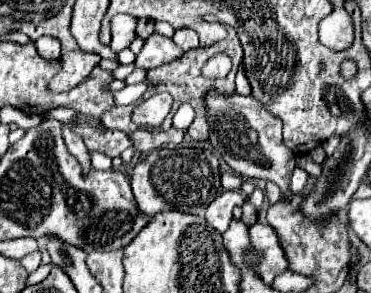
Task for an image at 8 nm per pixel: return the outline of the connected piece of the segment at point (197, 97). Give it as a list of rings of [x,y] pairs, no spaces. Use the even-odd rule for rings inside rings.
[[[226,27],[226,29],[228,29],[228,37],[226,37],[224,41],[220,41],[220,43],[208,47],[208,49],[198,47],[198,49],[194,49],[194,51],[186,51],[182,59],[178,59],[178,61],[174,61],[174,63],[166,63],[166,65],[156,67],[156,69],[150,69],[150,71],[146,73],[146,83],[150,83],[150,89],[148,89],[148,93],[146,94],[151,96],[160,91],[166,91],[170,93],[172,99],[174,99],[172,111],[170,111],[170,115],[166,117],[160,127],[162,131],[166,131],[172,127],[174,111],[176,111],[182,103],[188,101],[188,103],[194,107],[194,111],[196,111],[196,117],[194,117],[194,121],[192,121],[192,125],[190,125],[190,137],[192,137],[194,141],[206,141],[206,139],[208,139],[208,123],[206,123],[206,109],[204,109],[204,95],[206,95],[206,91],[212,89],[212,87],[214,87],[214,89],[220,89],[220,91],[226,91],[226,93],[234,93],[234,75],[236,75],[238,65],[242,63],[242,45],[240,45],[240,41],[238,41],[238,37],[236,37],[236,31],[234,31],[232,27]],[[218,53],[226,53],[226,55],[232,59],[232,71],[230,71],[230,75],[224,77],[224,79],[206,79],[206,77],[202,77],[202,67],[206,65],[206,61],[208,61],[210,57],[214,57],[214,55],[218,55]]]

